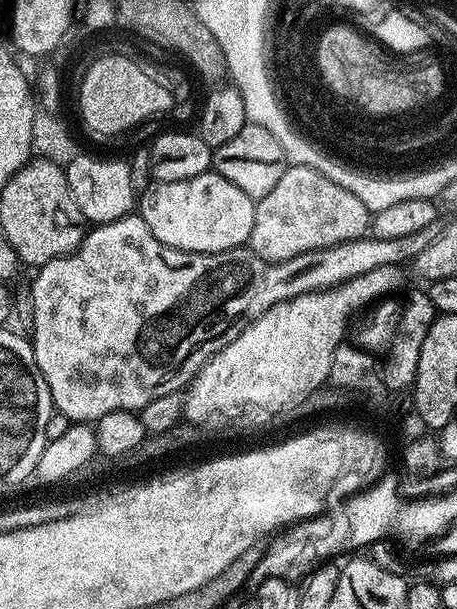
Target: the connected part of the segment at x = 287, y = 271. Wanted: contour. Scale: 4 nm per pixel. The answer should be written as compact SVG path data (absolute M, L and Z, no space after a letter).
M129 214L109 224L95 225L85 235L84 241L76 247L76 251L39 265L37 272L40 273L32 280L33 332L32 336L30 335L30 343L34 350L34 358L38 362L38 370L42 370L42 378L46 378L46 386L52 395L53 409L66 414L70 422L95 422L111 412L136 412L144 409L150 402L154 402L154 398L162 398L162 394L187 389L196 379L205 362L212 359L212 356L218 354L227 344L234 342L234 338L238 338L238 334L242 334L242 330L246 330L246 326L253 320L266 314L270 306L278 306L278 302L293 300L302 294L321 292L323 288L333 288L336 284L346 282L350 278L367 274L369 270L378 270L378 266L407 265L418 254L422 254L422 250L428 248L433 235L432 228L417 230L415 234L405 234L403 238L378 238L369 234L361 236L358 240L347 240L329 248L303 252L277 264L269 264L268 261L258 258L258 254L254 254L248 246L231 248L225 252L183 252L171 248L158 242L158 238L150 234L150 226L146 226L146 222L139 214Z

